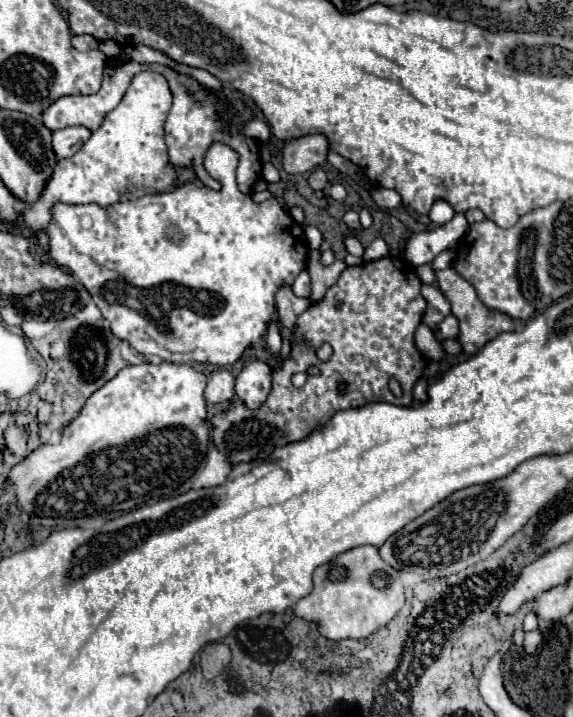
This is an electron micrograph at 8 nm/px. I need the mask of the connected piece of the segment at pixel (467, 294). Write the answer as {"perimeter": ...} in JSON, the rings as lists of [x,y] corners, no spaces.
{"perimeter":[[[446,268],[446,270],[440,270],[436,272],[436,280],[438,280],[438,286],[442,290],[442,294],[450,300],[452,304],[452,314],[458,318],[460,322],[460,334],[458,334],[458,342],[462,344],[462,350],[464,354],[476,354],[478,350],[484,348],[486,342],[490,342],[492,338],[496,338],[498,334],[502,332],[512,332],[514,330],[514,322],[508,314],[504,312],[498,312],[498,310],[492,310],[488,306],[484,306],[480,302],[480,298],[476,296],[476,290],[472,288],[472,284],[468,280],[464,280],[460,274],[456,274],[454,268]]]}

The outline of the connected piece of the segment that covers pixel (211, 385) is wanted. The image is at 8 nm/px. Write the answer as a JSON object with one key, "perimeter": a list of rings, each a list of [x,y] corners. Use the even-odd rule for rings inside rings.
{"perimeter":[[[216,370],[210,374],[204,398],[208,402],[230,402],[234,398],[234,376],[228,370]]]}

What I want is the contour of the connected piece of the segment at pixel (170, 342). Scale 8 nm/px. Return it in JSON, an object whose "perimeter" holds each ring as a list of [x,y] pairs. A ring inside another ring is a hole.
{"perimeter":[[[192,182],[182,184],[174,188],[172,192],[142,196],[138,200],[128,200],[128,202],[116,202],[112,206],[96,206],[96,202],[68,206],[68,204],[56,202],[56,206],[52,206],[52,222],[48,222],[48,226],[44,228],[44,234],[48,234],[50,258],[58,266],[68,268],[86,286],[94,304],[100,308],[102,316],[110,322],[110,328],[118,338],[128,340],[144,356],[158,356],[166,362],[176,362],[176,364],[190,360],[190,362],[206,362],[206,364],[216,364],[216,366],[234,364],[242,356],[246,346],[256,342],[268,328],[268,322],[276,312],[274,294],[278,286],[292,284],[294,278],[300,274],[300,270],[306,266],[308,242],[304,240],[304,256],[302,256],[302,232],[304,230],[300,228],[300,224],[294,222],[292,216],[282,210],[276,198],[268,198],[260,204],[254,204],[252,198],[242,194],[236,184],[222,186],[220,192],[214,192],[206,186],[192,184]]]}

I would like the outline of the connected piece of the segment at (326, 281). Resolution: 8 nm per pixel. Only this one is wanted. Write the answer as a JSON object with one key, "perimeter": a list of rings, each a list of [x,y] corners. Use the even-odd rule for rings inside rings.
{"perimeter":[[[308,260],[308,270],[310,270],[310,278],[312,278],[310,300],[320,302],[322,296],[326,294],[328,286],[332,286],[340,278],[344,268],[346,266],[328,266],[328,268],[324,268],[318,260]]]}

